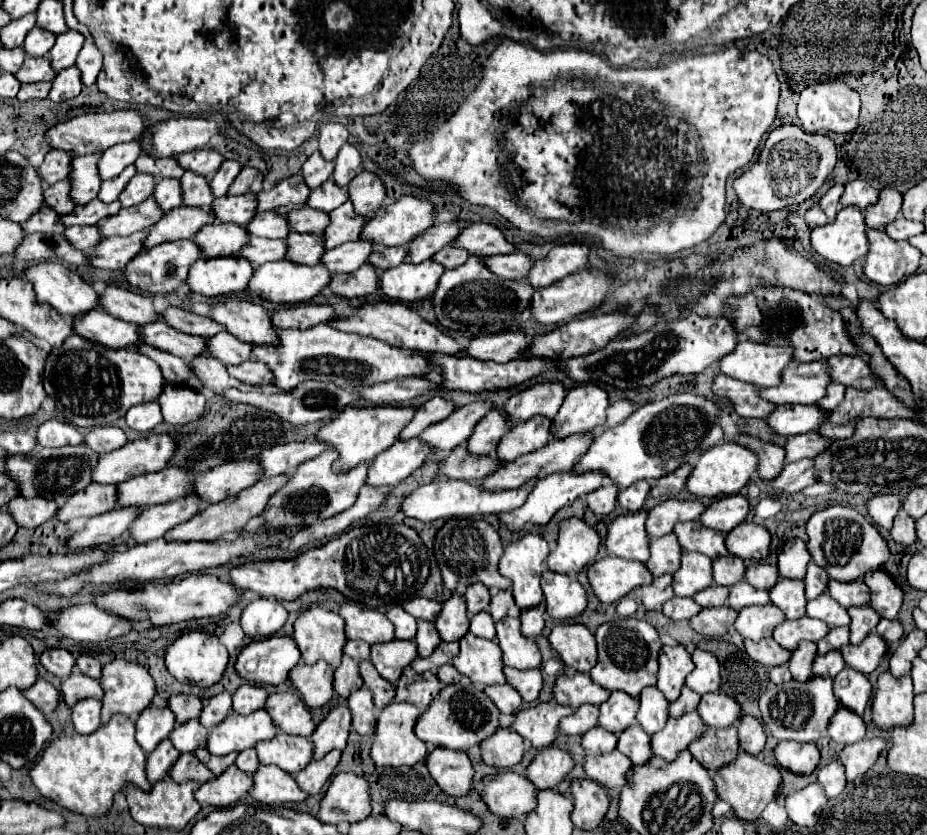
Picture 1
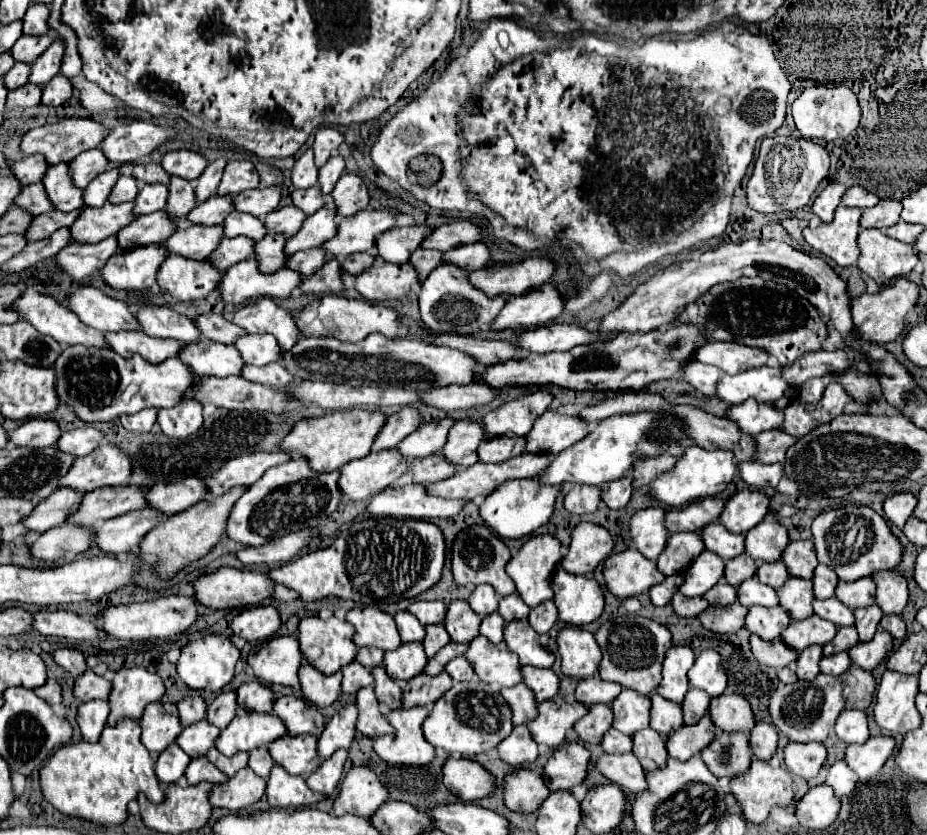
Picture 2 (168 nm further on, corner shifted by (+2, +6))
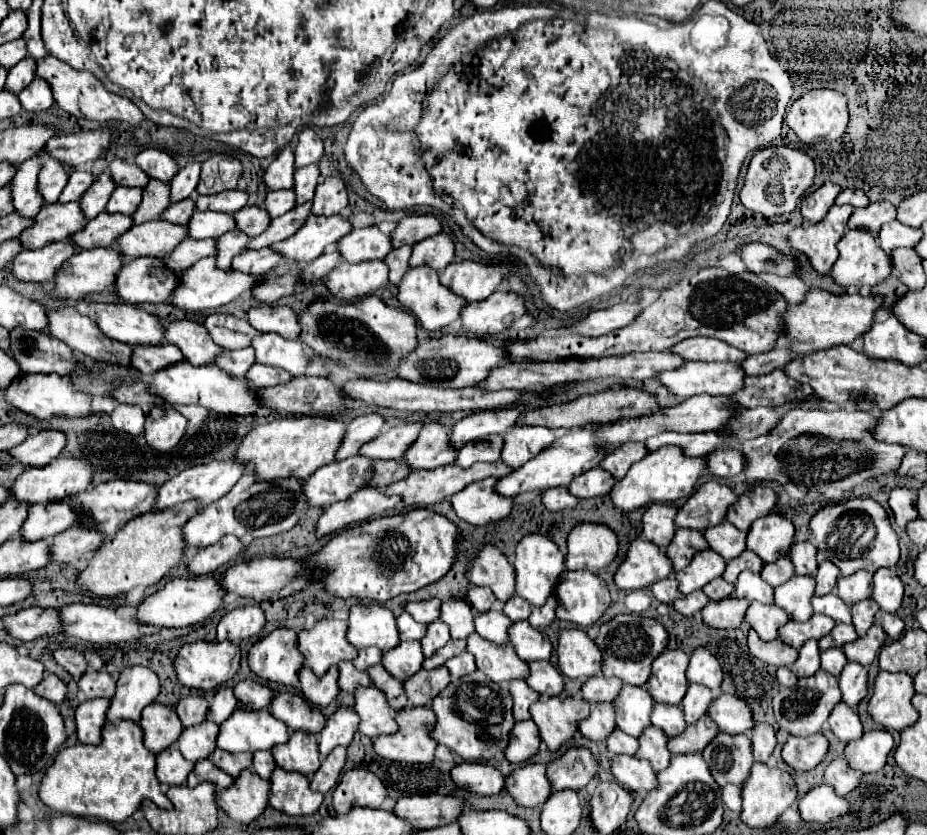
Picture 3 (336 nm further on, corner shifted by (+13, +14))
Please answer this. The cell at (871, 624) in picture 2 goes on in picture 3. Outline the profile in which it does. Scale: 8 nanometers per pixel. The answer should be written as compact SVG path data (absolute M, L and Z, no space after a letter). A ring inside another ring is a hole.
M872 598L862 600L862 602L856 602L852 606L852 620L854 620L854 626L856 626L858 636L864 636L868 632L868 628L874 624L874 614L878 610L880 608L876 606L876 602Z

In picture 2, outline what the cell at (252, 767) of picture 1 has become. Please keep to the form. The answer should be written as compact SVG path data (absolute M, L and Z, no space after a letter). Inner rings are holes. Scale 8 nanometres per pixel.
M261 746L261 748L249 752L249 768L251 768L257 776L267 778L273 764L275 764L275 762L273 762L273 758L269 756L269 752L267 752L265 746Z

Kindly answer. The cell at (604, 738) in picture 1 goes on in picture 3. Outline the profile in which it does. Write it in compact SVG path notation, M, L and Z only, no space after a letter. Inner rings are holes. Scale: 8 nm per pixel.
M614 730L608 736L608 750L610 750L610 754L630 754L630 756L634 756L636 750L638 750L638 740L630 738L622 730Z

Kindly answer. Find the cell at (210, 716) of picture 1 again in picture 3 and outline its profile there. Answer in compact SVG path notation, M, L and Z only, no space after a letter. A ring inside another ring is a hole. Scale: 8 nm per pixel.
M218 688L218 692L214 694L214 702L210 704L208 710L208 720L210 722L218 722L222 724L226 718L230 718L230 714L236 710L236 698L234 698L234 690L232 688Z

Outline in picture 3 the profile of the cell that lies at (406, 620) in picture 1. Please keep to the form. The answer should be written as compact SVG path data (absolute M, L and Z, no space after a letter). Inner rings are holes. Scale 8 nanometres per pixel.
M402 612L398 616L398 630L400 630L400 640L422 640L426 634L426 626L414 622L414 618L408 612Z

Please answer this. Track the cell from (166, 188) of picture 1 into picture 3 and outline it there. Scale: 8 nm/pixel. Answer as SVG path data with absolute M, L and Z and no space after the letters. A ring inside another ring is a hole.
M116 186L110 200L108 200L108 204L106 204L106 212L132 216L134 210L138 208L138 202L142 202L142 188Z

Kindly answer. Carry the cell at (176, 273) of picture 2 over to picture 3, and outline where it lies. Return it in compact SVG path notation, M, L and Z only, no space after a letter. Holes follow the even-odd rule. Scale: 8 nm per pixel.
M160 258L124 262L122 270L116 274L116 294L126 304L166 302L176 286L178 276L166 270Z

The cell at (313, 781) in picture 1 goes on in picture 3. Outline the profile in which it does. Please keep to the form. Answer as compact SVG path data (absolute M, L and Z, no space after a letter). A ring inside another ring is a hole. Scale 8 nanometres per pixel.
M338 746L324 758L322 766L310 780L310 788L316 792L322 792L322 794L330 792L336 786L336 782L340 780L340 772L342 772L344 764L346 764L346 748Z

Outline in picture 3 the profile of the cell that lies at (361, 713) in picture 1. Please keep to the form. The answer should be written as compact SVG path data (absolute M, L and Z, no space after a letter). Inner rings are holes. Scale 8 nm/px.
M376 686L358 688L356 696L356 712L362 718L360 720L360 732L368 738L376 738L382 734L394 734L398 732L398 724L394 720L394 714L388 706L386 694L378 690Z

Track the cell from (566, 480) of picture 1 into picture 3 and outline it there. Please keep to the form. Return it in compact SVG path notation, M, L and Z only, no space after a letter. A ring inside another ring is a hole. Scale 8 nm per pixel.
M484 478L454 494L450 502L458 518L474 526L486 526L506 518L512 512L512 498L496 494L496 482L496 478Z

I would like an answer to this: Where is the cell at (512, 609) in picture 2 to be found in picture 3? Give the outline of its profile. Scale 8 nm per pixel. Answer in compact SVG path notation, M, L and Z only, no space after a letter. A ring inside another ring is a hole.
M514 594L514 596L506 602L506 606L504 606L504 614L506 614L512 622L526 620L526 618L530 616L530 604L528 604L524 598L520 598L518 594Z

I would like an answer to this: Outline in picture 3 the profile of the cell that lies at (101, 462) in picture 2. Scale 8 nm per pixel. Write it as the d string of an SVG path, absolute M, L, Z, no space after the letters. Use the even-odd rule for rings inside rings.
M58 456L54 462L50 462L44 468L32 468L24 470L16 482L10 486L10 494L14 494L16 500L26 504L46 504L46 502L58 502L64 498L72 498L78 492L86 490L92 480L92 466L86 458L72 458L72 456Z

